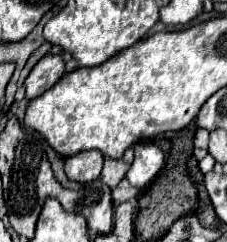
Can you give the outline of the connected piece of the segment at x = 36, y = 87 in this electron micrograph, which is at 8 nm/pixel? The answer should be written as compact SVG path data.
M44 56L28 74L24 86L26 86L26 98L38 98L48 88L52 88L60 78L64 76L64 60L60 56Z

